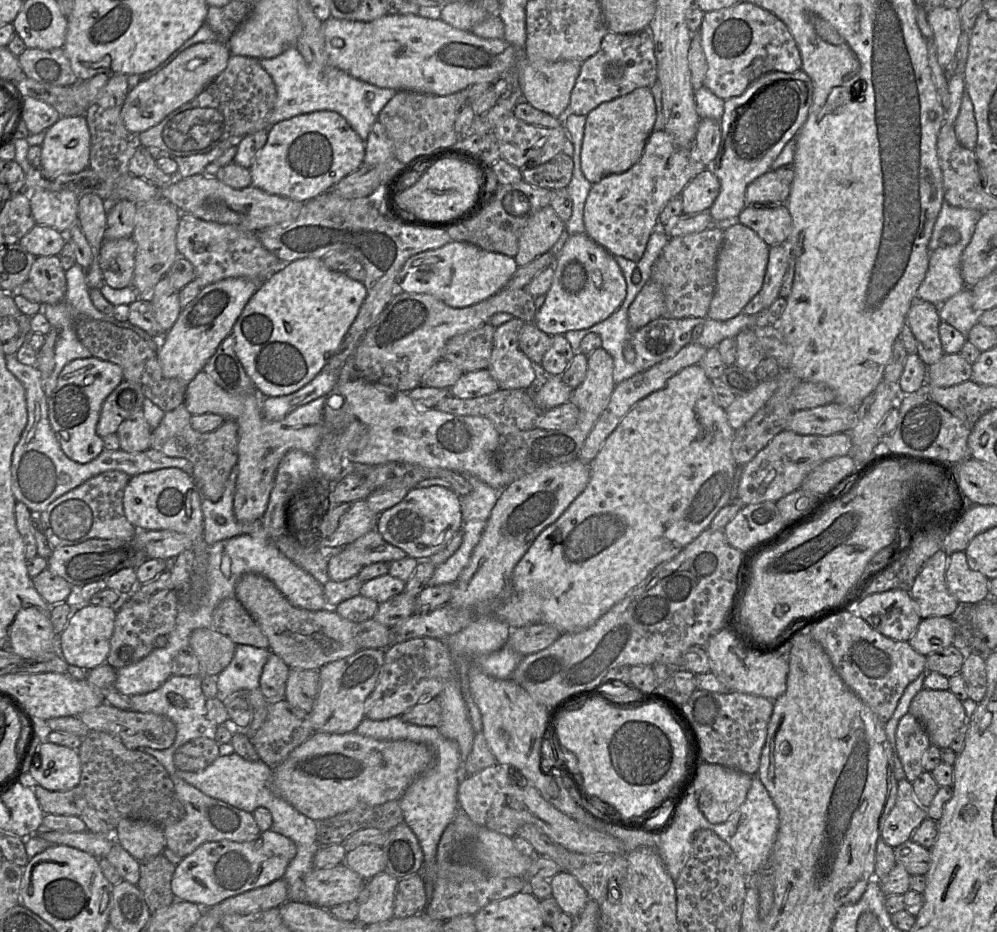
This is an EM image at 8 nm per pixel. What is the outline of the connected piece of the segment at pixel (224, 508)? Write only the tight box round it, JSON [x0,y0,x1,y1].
[201,464,261,547]

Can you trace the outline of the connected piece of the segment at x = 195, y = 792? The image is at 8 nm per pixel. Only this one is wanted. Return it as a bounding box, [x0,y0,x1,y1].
[163,776,261,857]

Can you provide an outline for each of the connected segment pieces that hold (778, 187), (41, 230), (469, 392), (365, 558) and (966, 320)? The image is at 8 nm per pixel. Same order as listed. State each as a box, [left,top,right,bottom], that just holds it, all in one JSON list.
[[745,170,790,205],[19,224,66,257],[449,369,498,399],[345,529,407,566],[938,288,981,337]]

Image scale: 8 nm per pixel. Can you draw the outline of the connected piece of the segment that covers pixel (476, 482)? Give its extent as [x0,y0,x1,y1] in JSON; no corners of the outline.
[460,476,500,524]

